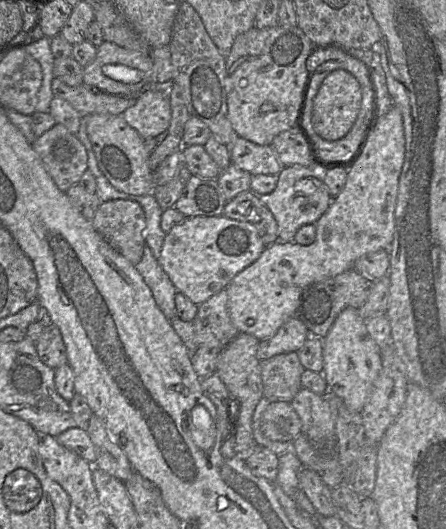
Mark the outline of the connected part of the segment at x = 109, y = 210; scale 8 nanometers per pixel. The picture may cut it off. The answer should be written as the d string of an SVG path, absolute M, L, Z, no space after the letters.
M115 199L102 202L92 220L96 231L132 265L142 258L146 245L142 232L146 227L146 217L143 207L136 201Z

